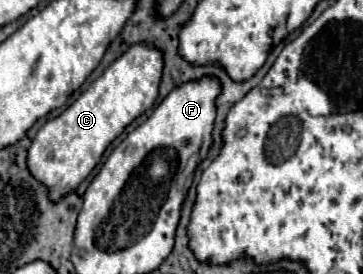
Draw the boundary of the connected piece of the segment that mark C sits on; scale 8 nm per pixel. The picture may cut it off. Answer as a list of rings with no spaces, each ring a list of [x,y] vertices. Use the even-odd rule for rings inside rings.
[[[131,46],[123,52],[89,88],[57,118],[45,122],[29,148],[27,164],[31,174],[49,186],[51,198],[59,200],[75,190],[101,160],[105,148],[145,110],[149,110],[159,94],[159,78],[163,74],[163,54],[151,46]]]

